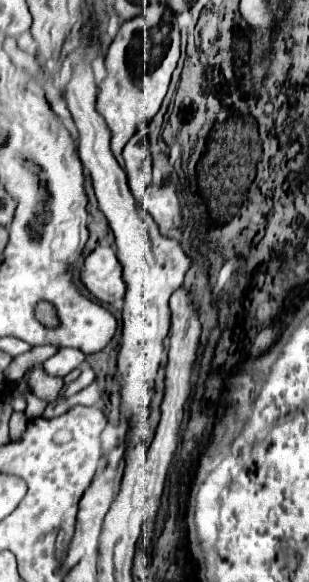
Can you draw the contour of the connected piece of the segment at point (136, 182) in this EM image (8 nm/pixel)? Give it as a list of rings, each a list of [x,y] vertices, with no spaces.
[[[138,132],[128,140],[126,148],[124,148],[124,160],[126,160],[126,174],[130,180],[130,188],[134,192],[134,196],[142,196],[144,190],[150,184],[150,174],[152,174],[152,166],[150,166],[150,154],[146,148],[146,138],[142,138]]]

